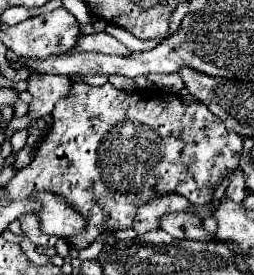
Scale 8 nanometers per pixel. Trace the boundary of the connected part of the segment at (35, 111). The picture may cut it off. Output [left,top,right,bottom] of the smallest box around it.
[27,73,71,124]

